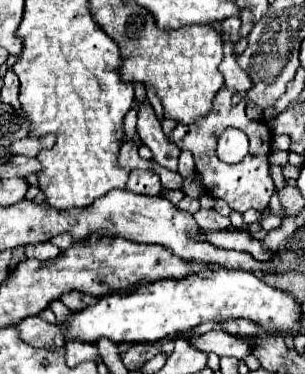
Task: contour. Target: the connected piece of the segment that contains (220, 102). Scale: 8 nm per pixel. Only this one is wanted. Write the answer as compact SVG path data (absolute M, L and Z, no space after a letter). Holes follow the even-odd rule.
M226 86L220 88L220 92L214 98L212 110L192 124L176 124L176 128L168 134L168 140L172 140L180 150L192 152L194 162L196 162L196 172L200 174L200 182L212 198L220 198L220 200L228 202L228 206L236 212L246 212L250 208L262 212L268 208L270 196L276 192L274 182L270 178L270 164L268 164L268 154L272 150L274 134L264 120L250 120L246 116L244 100L238 106L232 106L230 100L234 94L236 94L236 90L232 90L232 88L226 88ZM226 128L238 128L250 140L250 152L238 164L226 164L216 156L218 138L222 136L222 132Z

